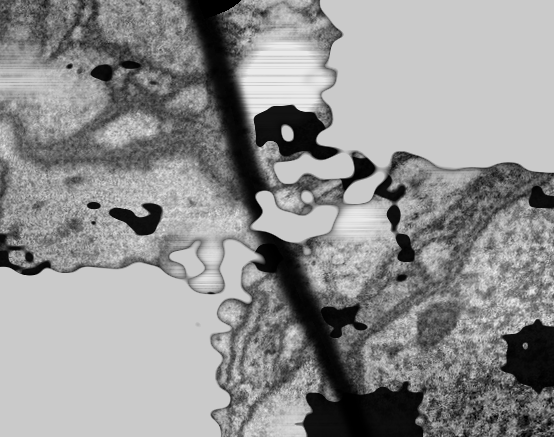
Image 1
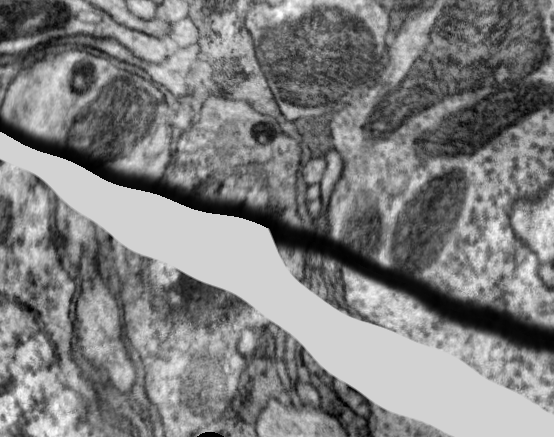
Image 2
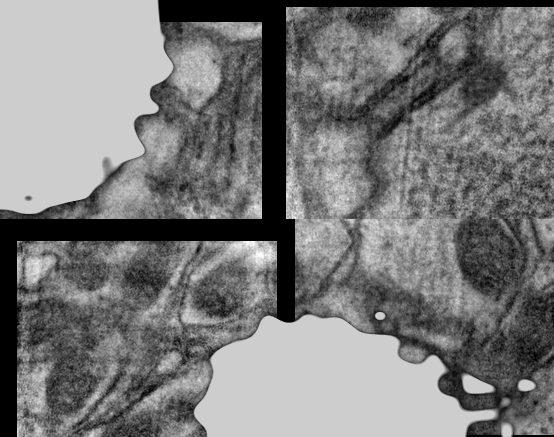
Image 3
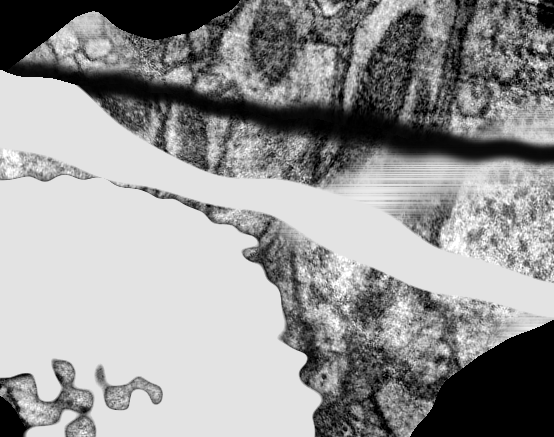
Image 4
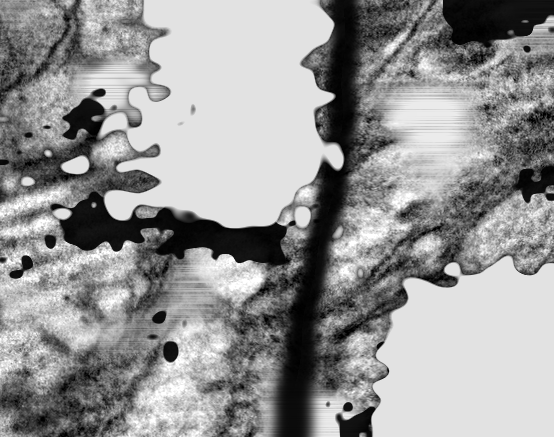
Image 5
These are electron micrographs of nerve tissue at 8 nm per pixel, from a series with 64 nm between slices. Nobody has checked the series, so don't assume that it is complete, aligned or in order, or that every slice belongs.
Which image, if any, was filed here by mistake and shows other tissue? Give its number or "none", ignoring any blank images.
2

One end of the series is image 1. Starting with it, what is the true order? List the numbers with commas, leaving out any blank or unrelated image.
1, 5, 3, 4

